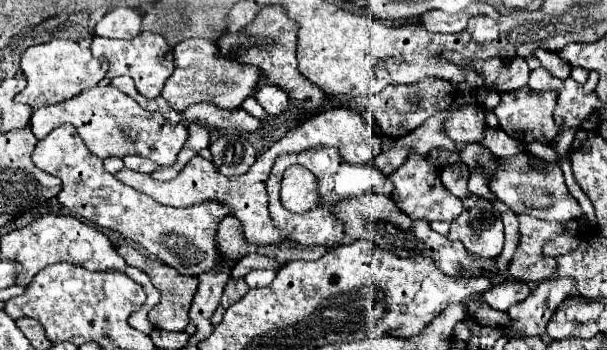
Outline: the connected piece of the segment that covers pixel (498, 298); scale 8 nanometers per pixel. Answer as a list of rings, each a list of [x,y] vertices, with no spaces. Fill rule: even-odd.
[[[502,282],[486,292],[480,294],[480,302],[486,302],[488,306],[492,306],[494,310],[506,312],[510,306],[522,302],[526,296],[530,294],[530,288],[526,282]]]

